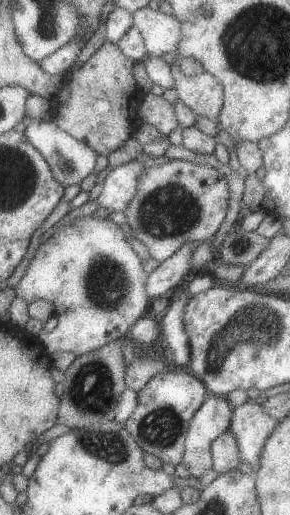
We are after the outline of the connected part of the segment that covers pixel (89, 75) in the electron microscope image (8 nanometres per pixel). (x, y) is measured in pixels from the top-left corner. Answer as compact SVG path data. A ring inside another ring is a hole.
M104 42L81 67L69 70L61 76L61 88L48 102L51 122L55 123L55 126L63 132L70 134L75 140L85 142L97 155L107 157L117 148L127 145L132 132L138 125L138 106L143 95L140 87L133 80L134 64L132 60L123 56L116 43Z

